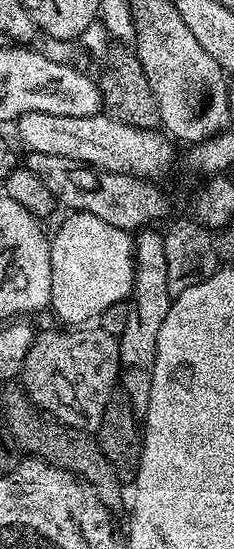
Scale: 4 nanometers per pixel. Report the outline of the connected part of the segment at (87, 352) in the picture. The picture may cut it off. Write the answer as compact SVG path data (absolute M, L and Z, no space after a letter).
M87 325L82 329L59 329L63 331L42 331L36 334L21 372L21 386L28 398L35 396L36 402L48 410L66 419L75 430L90 433L98 432L101 417L105 417L105 405L117 390L119 382L119 341L118 338L105 333L97 325Z

